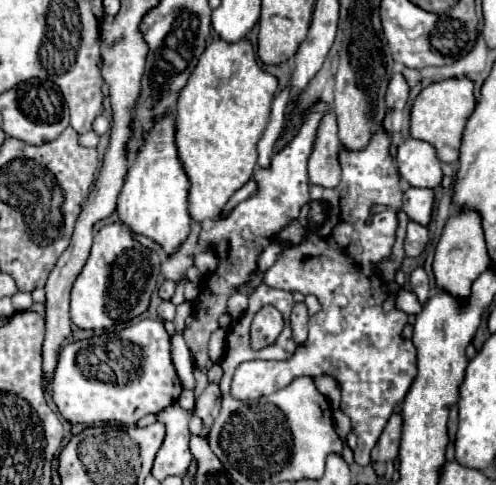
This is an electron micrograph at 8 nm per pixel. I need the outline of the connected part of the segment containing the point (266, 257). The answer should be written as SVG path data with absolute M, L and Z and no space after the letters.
M279 242L269 244L269 246L259 254L259 258L257 258L257 268L259 268L261 272L265 272L267 268L271 268L271 266L275 264L275 258L279 256L279 250L283 250L283 246L281 246Z

